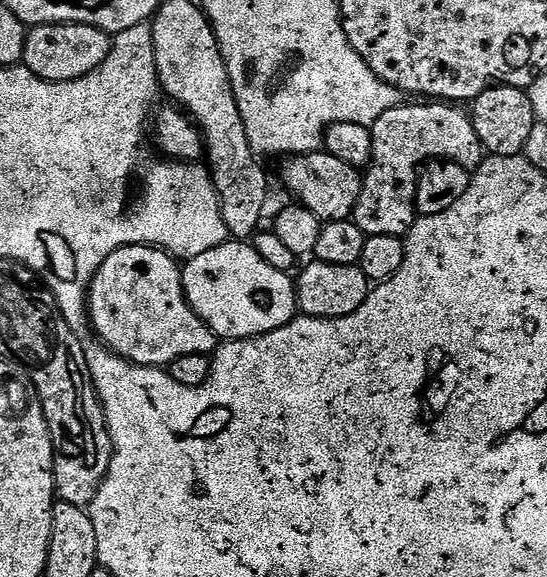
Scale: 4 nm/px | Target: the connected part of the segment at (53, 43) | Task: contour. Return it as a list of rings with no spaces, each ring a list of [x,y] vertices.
[[[36,24],[28,31],[22,63],[37,78],[49,82],[69,82],[89,75],[106,62],[113,40],[97,26],[88,24]]]

